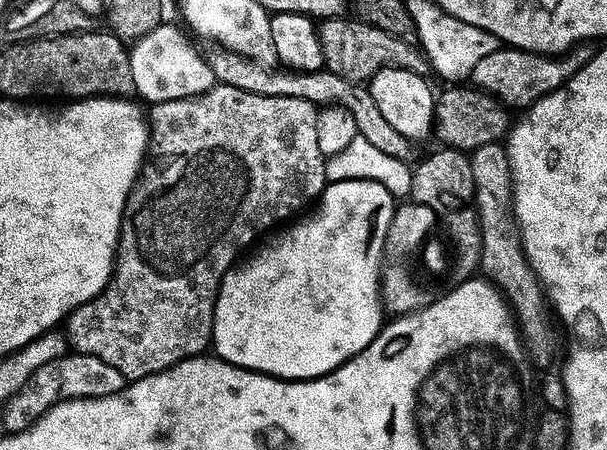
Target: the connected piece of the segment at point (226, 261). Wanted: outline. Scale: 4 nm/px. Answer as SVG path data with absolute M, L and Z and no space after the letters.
M216 84L214 89L200 97L152 104L149 109L149 160L144 164L139 182L136 183L135 190L127 200L119 236L119 251L115 254L115 274L111 276L107 290L97 295L97 299L73 311L67 318L65 336L68 346L75 353L101 359L101 363L109 363L109 367L117 367L117 371L121 371L121 375L129 383L163 373L166 369L181 364L182 361L190 361L192 357L204 356L213 345L215 304L219 298L221 283L228 273L236 268L237 262L256 244L254 241L262 233L269 232L278 221L290 222L295 219L290 217L297 216L310 201L318 202L327 190L329 184L327 161L317 143L318 118L319 109L313 103L305 103L305 99L253 95L249 91L241 91L237 87L221 84Z

